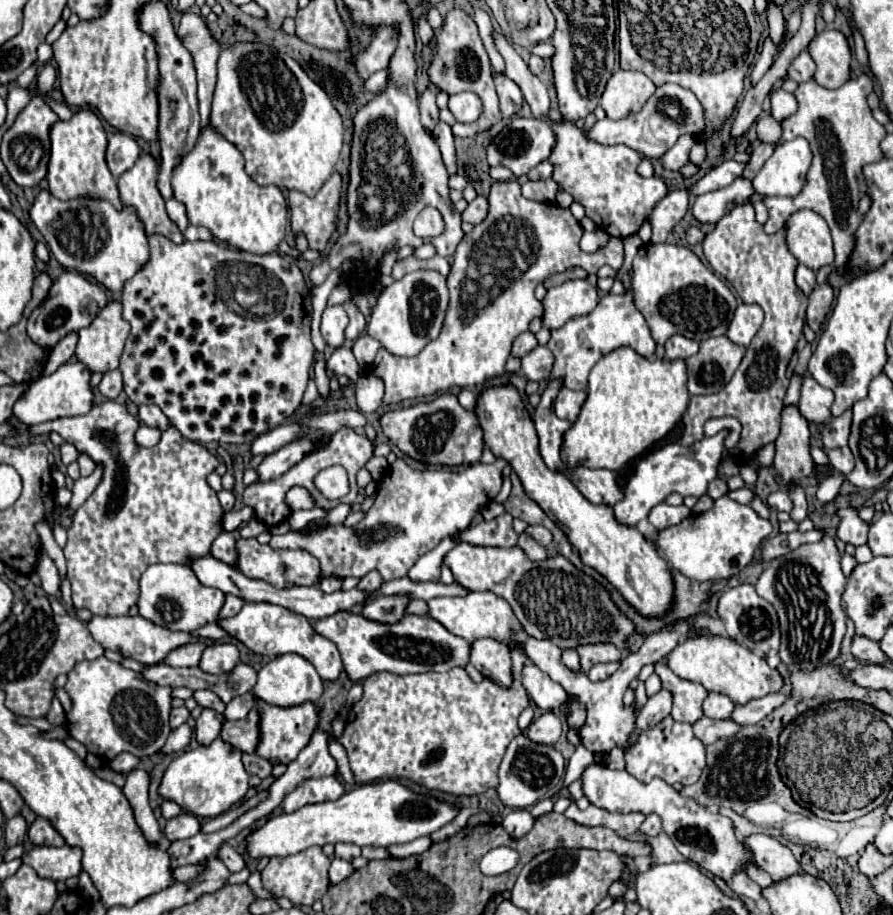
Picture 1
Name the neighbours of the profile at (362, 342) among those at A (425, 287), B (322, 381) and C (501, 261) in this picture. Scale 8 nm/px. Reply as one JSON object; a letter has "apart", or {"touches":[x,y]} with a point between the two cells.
{"A":{"touches":[374,339]},"B":"apart","C":{"touches":[374,358]}}

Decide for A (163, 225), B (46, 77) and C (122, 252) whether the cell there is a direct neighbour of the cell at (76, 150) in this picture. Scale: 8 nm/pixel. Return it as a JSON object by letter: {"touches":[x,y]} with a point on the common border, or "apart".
{"A":{"touches":[118,191]},"B":{"touches":[49,147]},"C":{"touches":[85,196]}}

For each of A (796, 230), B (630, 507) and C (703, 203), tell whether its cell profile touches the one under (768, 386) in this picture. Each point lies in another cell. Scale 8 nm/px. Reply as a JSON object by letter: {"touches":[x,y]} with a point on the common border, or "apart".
{"A":{"touches":[788,246]},"B":{"touches":[691,443]},"C":{"touches":[730,210]}}

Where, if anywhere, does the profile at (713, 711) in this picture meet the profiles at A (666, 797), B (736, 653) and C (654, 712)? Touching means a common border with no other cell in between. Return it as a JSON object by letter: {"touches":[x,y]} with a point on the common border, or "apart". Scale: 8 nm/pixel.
{"A":"apart","B":{"touches":[725,695]},"C":"apart"}

